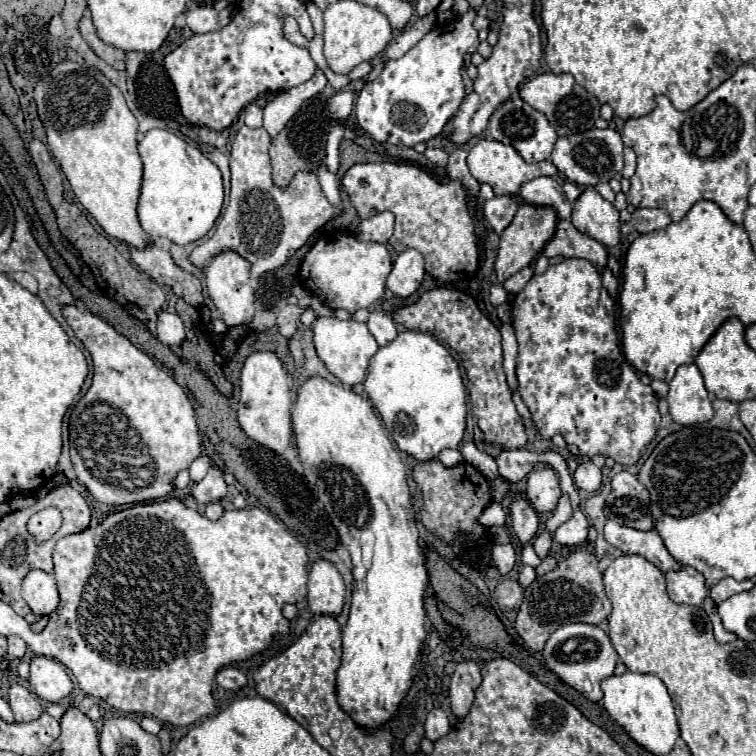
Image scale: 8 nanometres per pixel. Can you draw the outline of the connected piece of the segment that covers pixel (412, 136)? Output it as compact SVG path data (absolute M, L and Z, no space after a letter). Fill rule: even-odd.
M468 9L448 25L434 27L404 57L390 61L384 71L362 87L354 113L360 127L376 141L414 147L442 133L444 125L456 115L466 93L462 83L464 55L478 51L478 31L474 29L476 11Z

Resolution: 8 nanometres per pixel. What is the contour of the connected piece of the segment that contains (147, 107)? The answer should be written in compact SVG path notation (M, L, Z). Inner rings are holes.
M172 29L164 45L142 63L136 79L136 95L142 111L160 119L174 119L178 123L184 123L184 117L178 107L174 85L164 69L164 57L174 51L182 41L182 29Z

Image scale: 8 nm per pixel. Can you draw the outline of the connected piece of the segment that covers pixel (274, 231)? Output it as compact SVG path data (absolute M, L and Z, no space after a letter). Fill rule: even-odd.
M240 127L232 143L230 171L232 189L226 213L218 221L216 233L192 251L190 261L194 265L206 267L216 253L232 249L252 263L252 277L260 277L262 273L282 267L292 257L292 253L296 253L308 241L308 237L316 229L320 229L332 217L338 217L342 213L340 207L334 207L326 199L314 173L296 173L288 189L278 189L272 183L272 165L266 147L266 131L262 127Z

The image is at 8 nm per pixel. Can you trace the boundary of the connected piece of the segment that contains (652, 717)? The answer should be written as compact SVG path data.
M626 671L624 675L612 675L602 681L604 693L604 707L608 715L646 751L654 755L668 755L680 735L674 703L666 691L666 685L648 673L632 673Z

